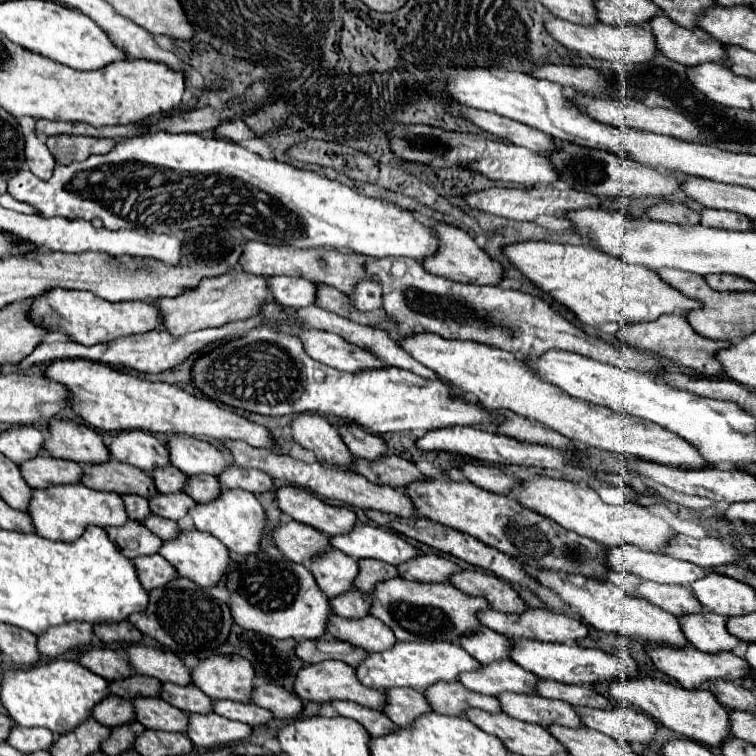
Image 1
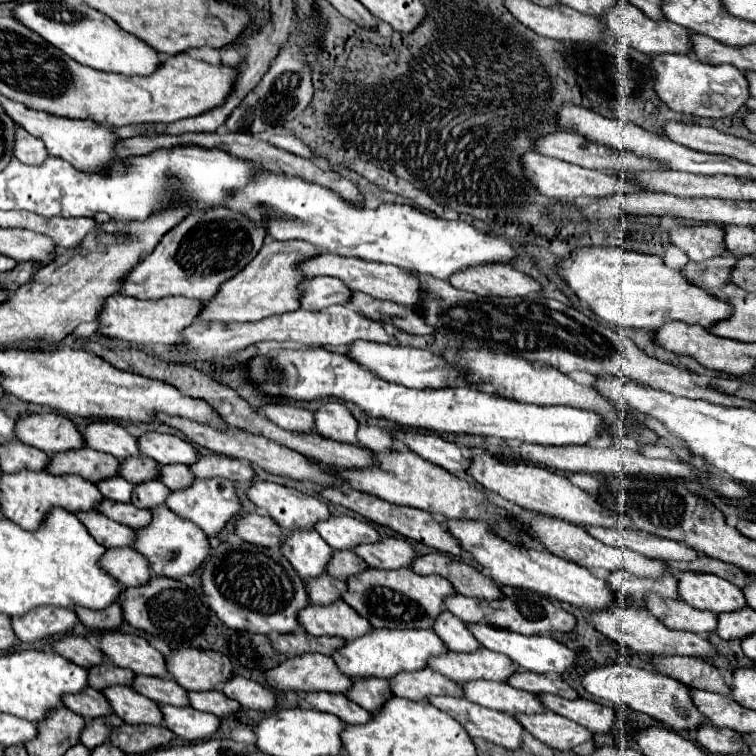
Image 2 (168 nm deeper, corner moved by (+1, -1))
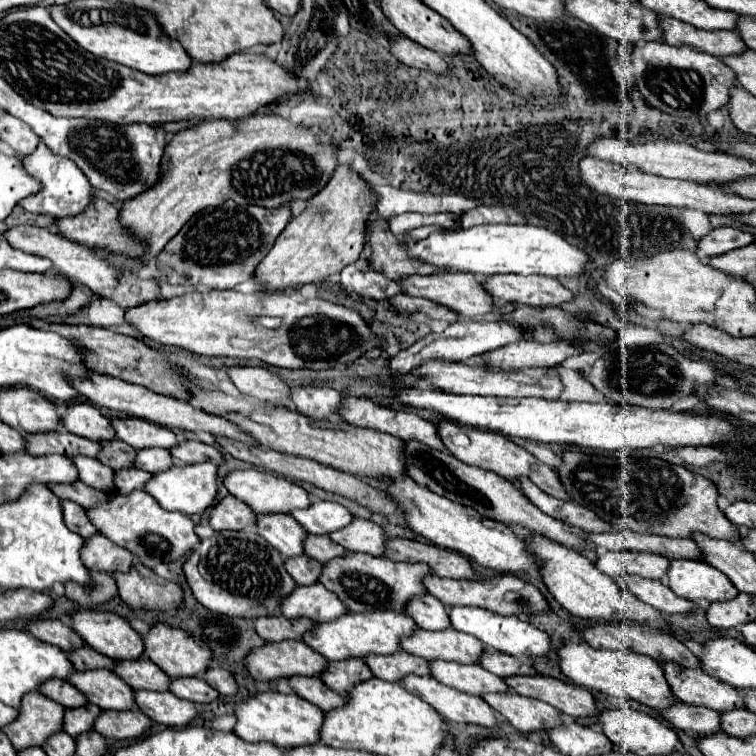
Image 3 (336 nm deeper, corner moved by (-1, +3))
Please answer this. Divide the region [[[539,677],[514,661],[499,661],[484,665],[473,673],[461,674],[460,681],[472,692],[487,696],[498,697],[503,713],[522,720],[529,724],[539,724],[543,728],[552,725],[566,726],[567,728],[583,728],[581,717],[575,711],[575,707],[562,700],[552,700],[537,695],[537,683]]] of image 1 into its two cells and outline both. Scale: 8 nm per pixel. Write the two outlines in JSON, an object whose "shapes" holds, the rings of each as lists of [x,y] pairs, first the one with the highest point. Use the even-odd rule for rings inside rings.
{"shapes":[[[[514,661],[484,665],[473,673],[461,674],[460,681],[472,692],[498,697],[504,693],[537,695],[539,677]]],[[[504,693],[498,696],[503,713],[529,724],[543,728],[552,725],[583,728],[575,707],[562,700],[552,700],[539,695]]]]}

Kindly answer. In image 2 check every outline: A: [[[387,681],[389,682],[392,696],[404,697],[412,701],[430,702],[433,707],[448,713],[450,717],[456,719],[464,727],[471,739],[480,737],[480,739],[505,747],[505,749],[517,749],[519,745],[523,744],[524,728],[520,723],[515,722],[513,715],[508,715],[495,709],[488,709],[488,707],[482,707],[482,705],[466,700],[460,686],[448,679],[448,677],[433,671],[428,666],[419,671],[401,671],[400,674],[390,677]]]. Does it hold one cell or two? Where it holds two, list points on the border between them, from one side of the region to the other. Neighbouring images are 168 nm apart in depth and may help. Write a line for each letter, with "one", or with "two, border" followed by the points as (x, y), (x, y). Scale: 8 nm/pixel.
A: two, border (462, 696), (435, 694), (429, 701)

